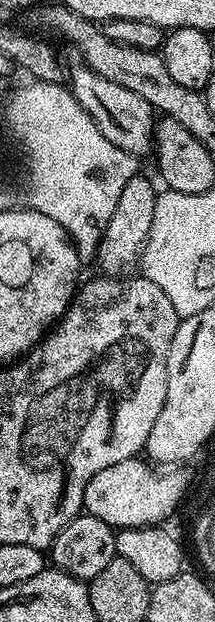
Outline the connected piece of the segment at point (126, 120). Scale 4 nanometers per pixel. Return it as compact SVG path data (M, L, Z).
M77 66L77 69L70 71L67 76L67 84L73 96L91 114L95 126L105 136L112 136L115 146L127 154L138 158L144 158L153 152L153 129L155 127L155 113L151 102L146 102L140 94L134 94L124 86L119 86L109 79L95 74L91 69L84 66Z

